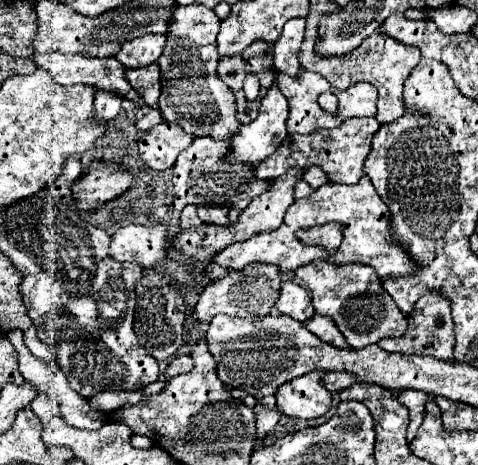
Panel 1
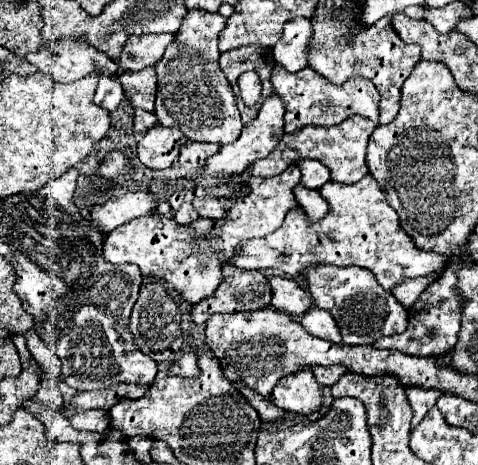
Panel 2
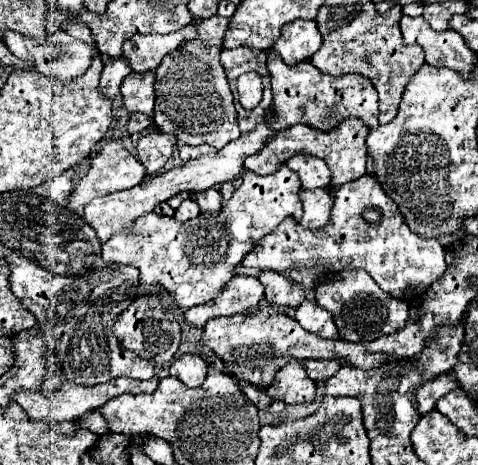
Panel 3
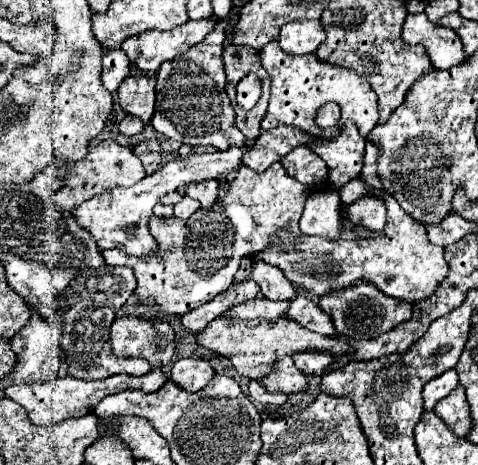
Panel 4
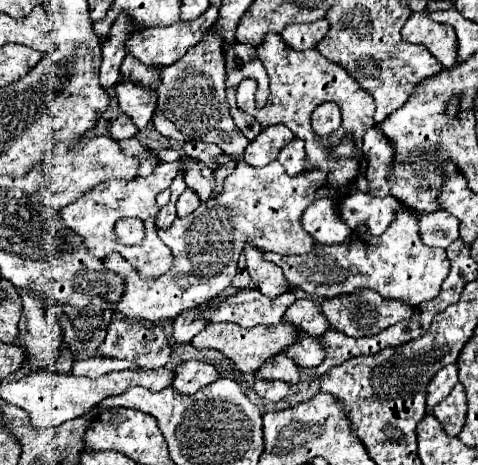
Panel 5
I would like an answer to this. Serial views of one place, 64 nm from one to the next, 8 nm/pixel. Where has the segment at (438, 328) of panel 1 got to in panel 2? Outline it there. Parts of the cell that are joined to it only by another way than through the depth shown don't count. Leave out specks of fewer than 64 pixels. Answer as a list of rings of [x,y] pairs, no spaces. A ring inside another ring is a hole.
[[[454,260],[444,276],[434,282],[432,286],[426,288],[426,292],[420,294],[420,298],[416,300],[416,304],[410,308],[410,322],[406,332],[396,334],[396,336],[388,336],[388,338],[380,338],[374,342],[376,348],[386,348],[386,350],[398,350],[410,356],[444,356],[448,354],[454,344],[456,344],[456,334],[460,330],[460,298],[456,296],[456,268],[458,262]]]

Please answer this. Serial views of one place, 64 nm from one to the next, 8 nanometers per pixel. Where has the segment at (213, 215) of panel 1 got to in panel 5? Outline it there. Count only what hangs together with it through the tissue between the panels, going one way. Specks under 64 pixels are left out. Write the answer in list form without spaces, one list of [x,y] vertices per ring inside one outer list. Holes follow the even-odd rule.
[[[196,162],[194,166],[188,166],[188,168],[186,168],[186,178],[184,178],[184,180],[186,180],[186,186],[188,186],[192,192],[198,194],[200,202],[210,200],[216,182],[214,182],[212,170],[210,170],[206,164]]]

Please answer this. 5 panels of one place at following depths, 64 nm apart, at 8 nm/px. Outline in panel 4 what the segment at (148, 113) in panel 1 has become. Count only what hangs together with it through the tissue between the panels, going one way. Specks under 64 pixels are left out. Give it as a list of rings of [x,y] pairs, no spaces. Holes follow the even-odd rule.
[[[128,114],[128,116],[120,122],[120,134],[124,134],[124,136],[134,136],[134,134],[140,134],[142,130],[144,130],[144,122],[142,122],[138,116]]]

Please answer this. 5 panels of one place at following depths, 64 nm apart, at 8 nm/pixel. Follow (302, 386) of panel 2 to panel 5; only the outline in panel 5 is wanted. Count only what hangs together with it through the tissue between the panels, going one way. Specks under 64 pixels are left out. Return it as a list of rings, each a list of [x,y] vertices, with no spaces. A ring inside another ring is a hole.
[[[278,354],[272,360],[268,360],[258,372],[256,376],[260,380],[282,380],[286,384],[296,384],[300,380],[300,372],[296,368],[296,364],[286,356],[286,354]]]

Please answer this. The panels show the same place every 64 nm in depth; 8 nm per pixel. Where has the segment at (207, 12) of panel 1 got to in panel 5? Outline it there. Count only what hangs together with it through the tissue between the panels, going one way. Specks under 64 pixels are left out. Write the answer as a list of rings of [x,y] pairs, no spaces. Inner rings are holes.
[[[216,34],[204,36],[188,54],[184,54],[176,64],[164,66],[160,72],[162,84],[156,88],[158,104],[154,110],[154,128],[172,140],[178,142],[210,142],[218,144],[224,154],[240,158],[248,146],[246,136],[236,128],[230,112],[228,100],[224,94],[224,52],[222,40]]]

